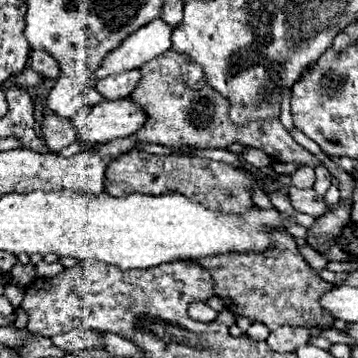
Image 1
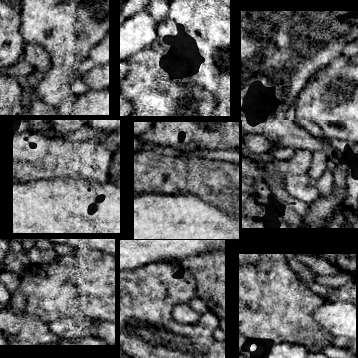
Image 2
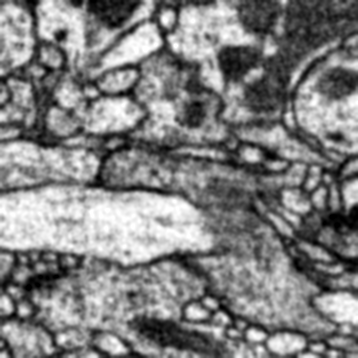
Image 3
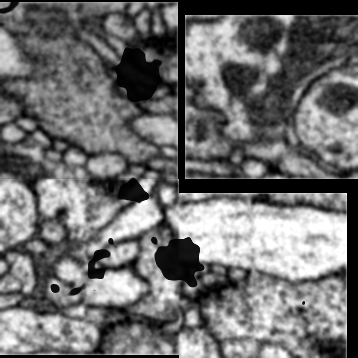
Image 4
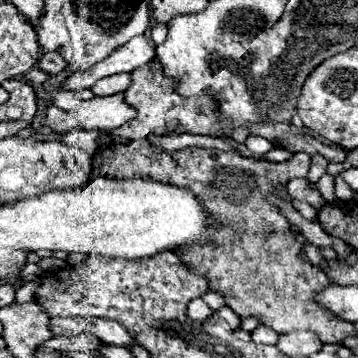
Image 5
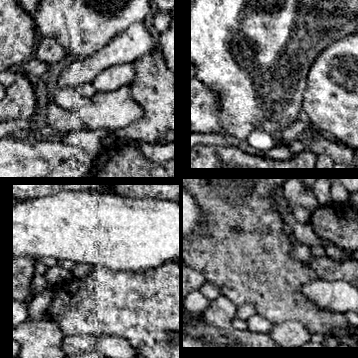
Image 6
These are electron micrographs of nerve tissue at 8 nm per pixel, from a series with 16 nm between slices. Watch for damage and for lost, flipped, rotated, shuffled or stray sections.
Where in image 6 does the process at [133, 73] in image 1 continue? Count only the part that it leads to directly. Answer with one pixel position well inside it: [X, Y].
[111, 79]

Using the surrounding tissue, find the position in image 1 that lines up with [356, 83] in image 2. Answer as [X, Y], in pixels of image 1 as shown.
[346, 75]

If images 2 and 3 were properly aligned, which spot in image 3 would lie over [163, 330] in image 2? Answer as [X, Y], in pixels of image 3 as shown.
[175, 329]

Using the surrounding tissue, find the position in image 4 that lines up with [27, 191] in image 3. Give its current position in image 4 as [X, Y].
[195, 204]

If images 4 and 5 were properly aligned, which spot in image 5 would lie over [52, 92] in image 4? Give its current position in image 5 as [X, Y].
[239, 262]

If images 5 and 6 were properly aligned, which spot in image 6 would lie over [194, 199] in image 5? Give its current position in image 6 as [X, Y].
[193, 196]

